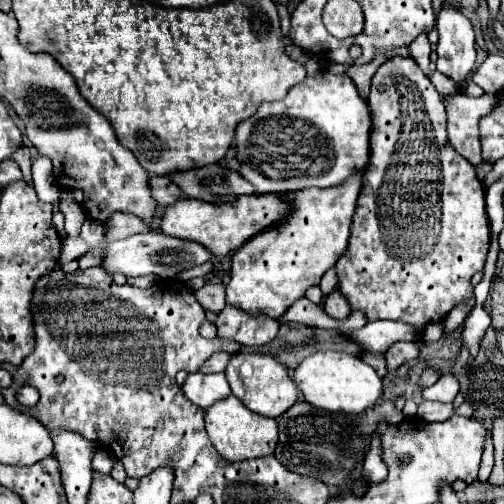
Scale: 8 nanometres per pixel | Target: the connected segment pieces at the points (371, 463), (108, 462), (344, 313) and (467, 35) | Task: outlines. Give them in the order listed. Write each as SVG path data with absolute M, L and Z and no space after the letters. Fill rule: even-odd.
M373 433L371 437L371 445L369 445L369 451L365 455L365 469L363 469L363 477L369 481L369 483L383 483L387 479L387 465L383 463L381 459L381 433Z
M99 449L99 451L95 453L95 457L93 457L93 469L99 471L99 473L103 473L103 475L109 475L109 473L111 473L113 463L115 463L115 457L111 455L111 451Z
M333 291L333 293L329 293L329 295L325 297L323 309L325 309L325 313L327 313L329 317L333 317L333 319L337 319L337 321L345 321L345 319L349 317L349 313L351 313L349 303L345 301L345 297L343 297L339 291Z
M447 5L437 15L435 29L439 33L437 69L457 85L465 83L475 65L475 33L471 21Z

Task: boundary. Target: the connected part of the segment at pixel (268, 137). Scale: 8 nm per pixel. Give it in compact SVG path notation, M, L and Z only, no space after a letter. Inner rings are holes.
M317 71L313 77L305 77L291 87L287 97L277 103L259 105L257 113L241 121L235 129L235 157L239 159L239 175L247 179L257 195L265 193L291 193L307 187L333 187L343 183L355 167L367 167L369 163L369 131L371 115L367 103L359 97L355 83L347 75L333 75L329 71Z

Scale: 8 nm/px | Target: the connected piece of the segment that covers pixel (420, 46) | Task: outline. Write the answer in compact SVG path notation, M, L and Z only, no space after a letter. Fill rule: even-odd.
M419 35L411 45L411 53L413 53L413 59L417 61L417 65L421 67L421 71L425 75L429 75L429 53L431 53L431 45L427 41L427 35Z

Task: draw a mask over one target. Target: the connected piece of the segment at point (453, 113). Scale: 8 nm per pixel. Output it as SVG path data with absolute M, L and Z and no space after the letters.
M457 93L445 99L447 109L447 133L451 145L473 165L481 163L481 145L479 145L479 119L487 115L497 103L495 95L467 97Z

